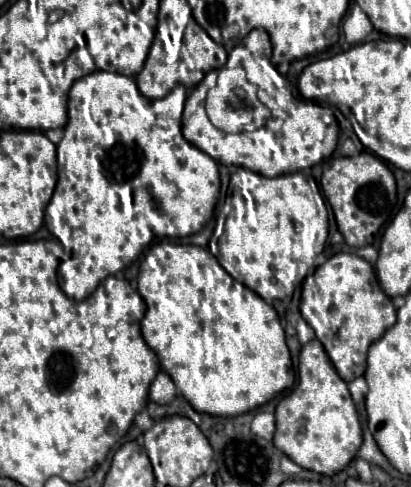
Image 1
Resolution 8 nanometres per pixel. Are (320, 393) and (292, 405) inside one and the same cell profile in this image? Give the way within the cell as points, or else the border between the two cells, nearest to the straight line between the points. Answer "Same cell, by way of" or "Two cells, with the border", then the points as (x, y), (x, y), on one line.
Same cell, by way of (315, 400)

